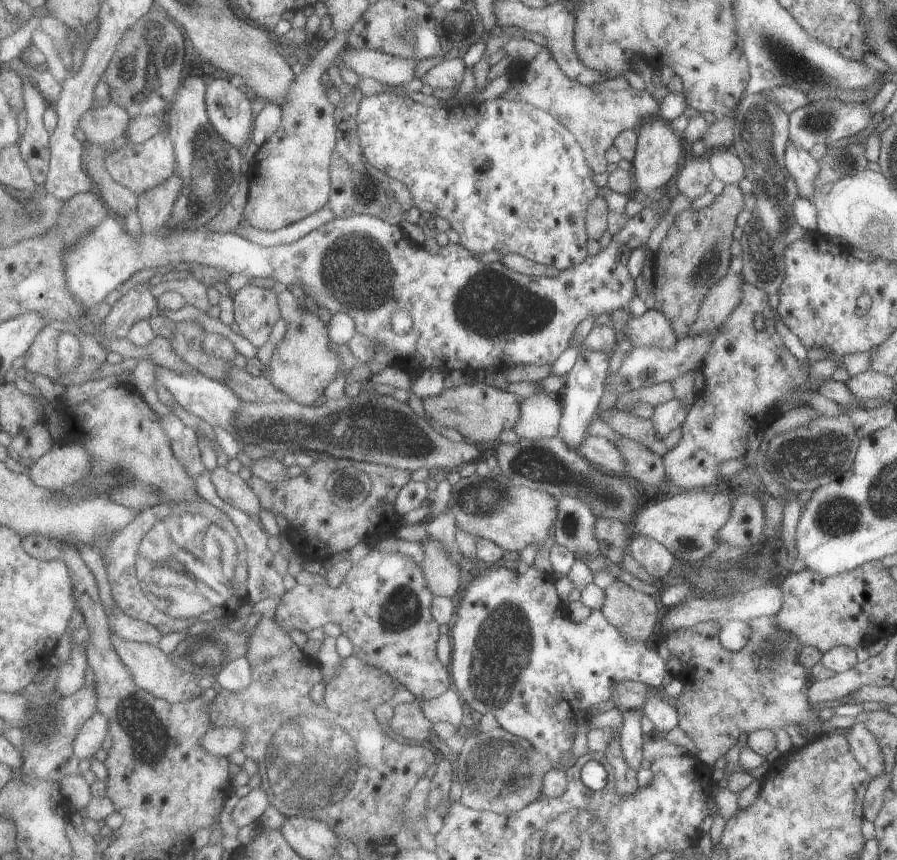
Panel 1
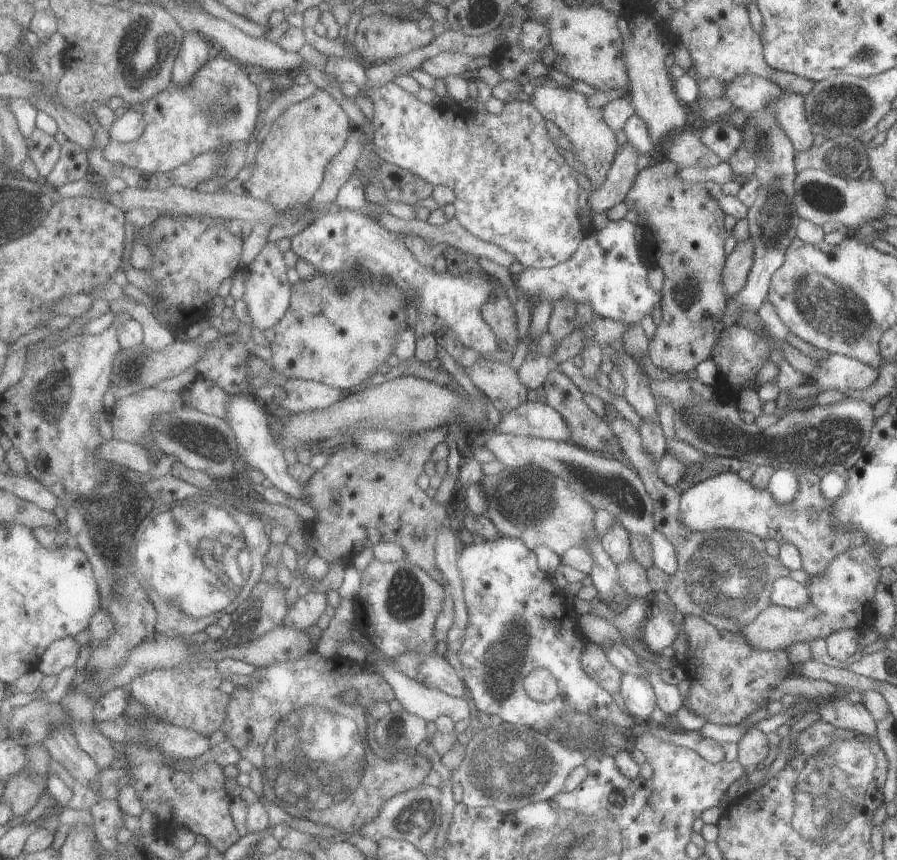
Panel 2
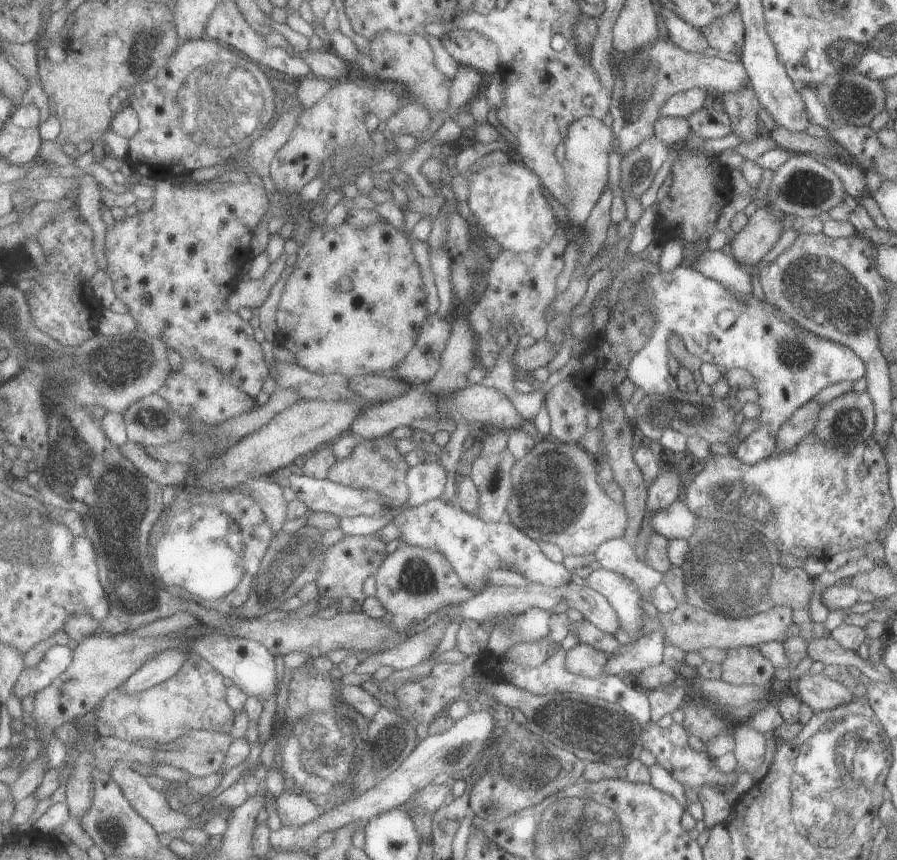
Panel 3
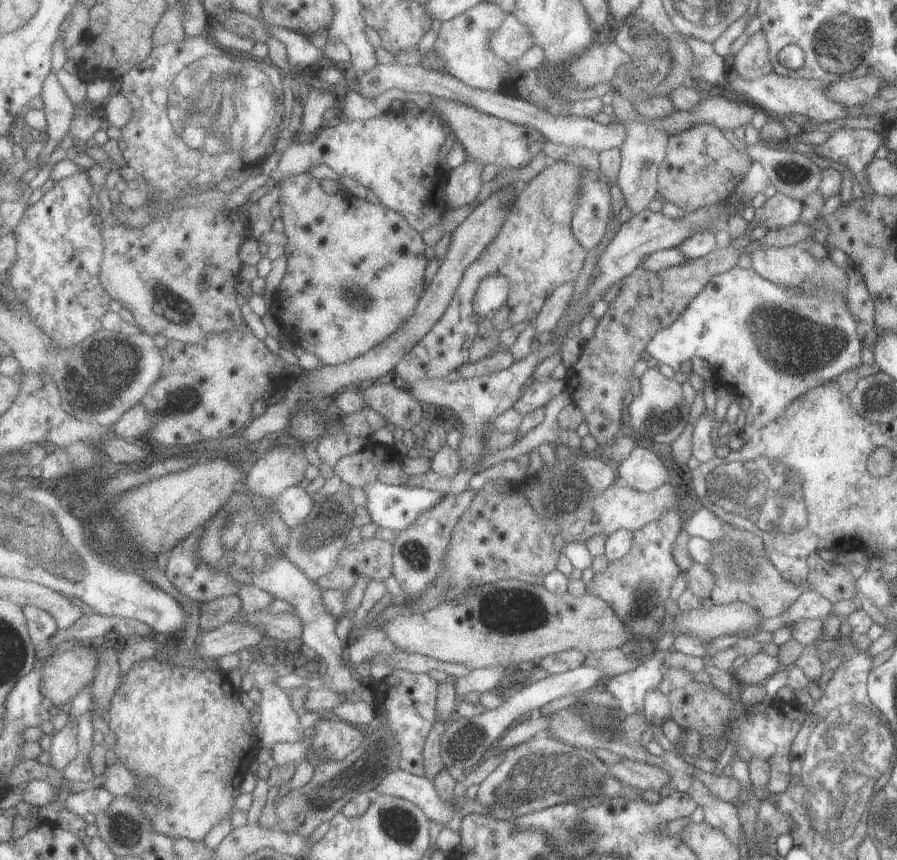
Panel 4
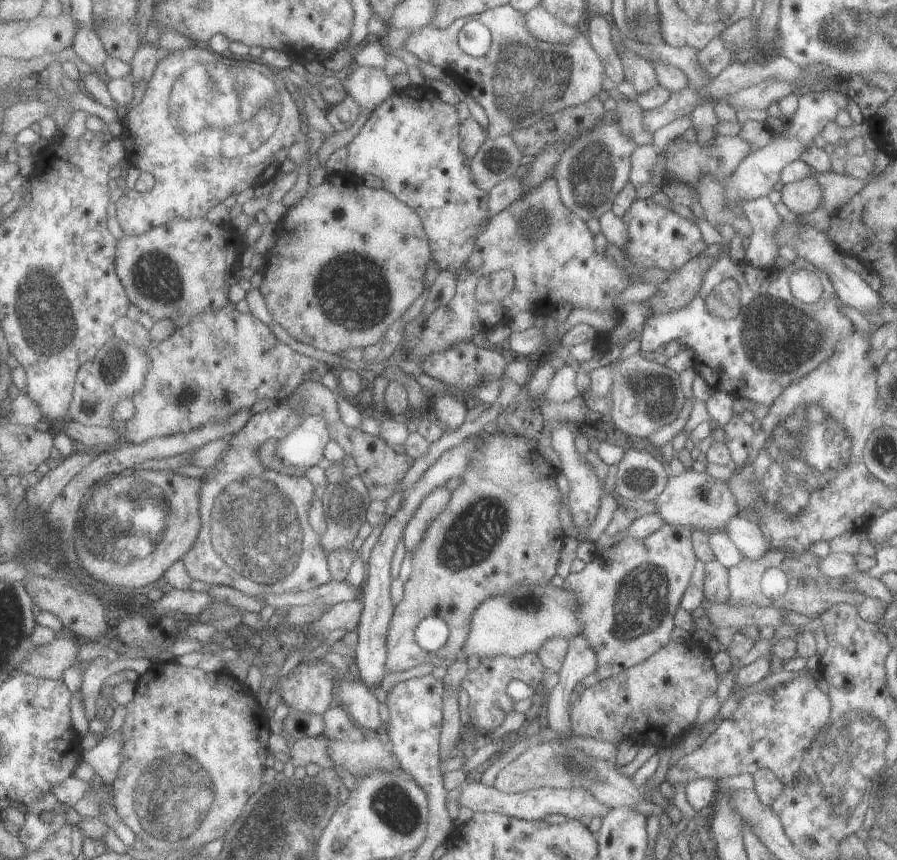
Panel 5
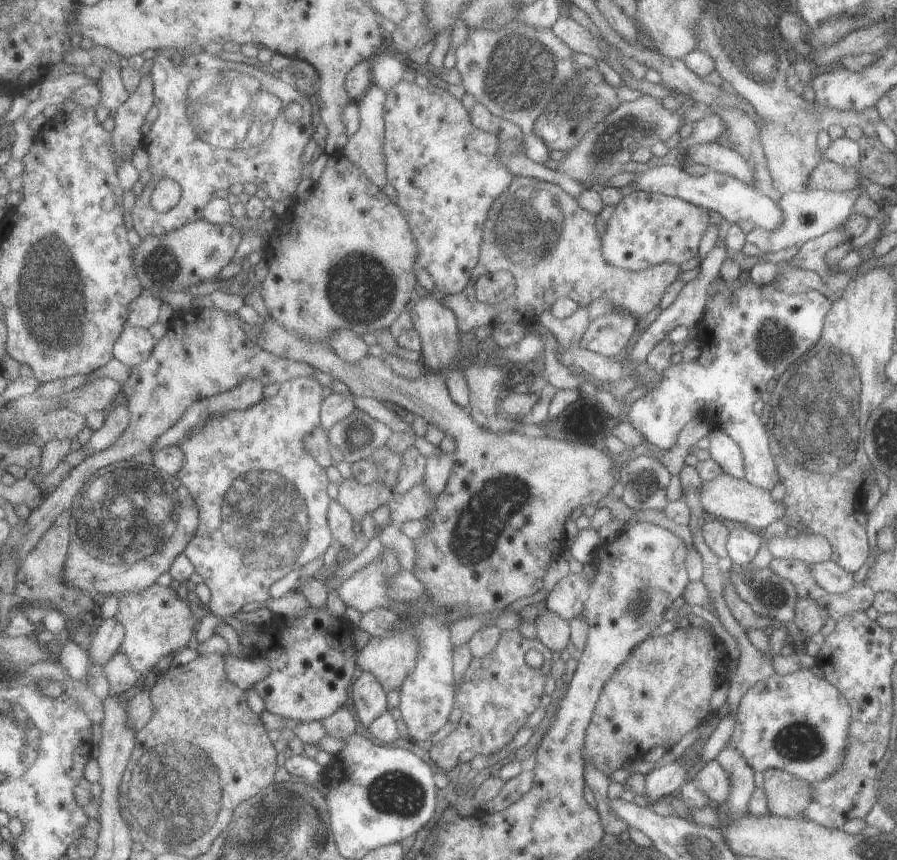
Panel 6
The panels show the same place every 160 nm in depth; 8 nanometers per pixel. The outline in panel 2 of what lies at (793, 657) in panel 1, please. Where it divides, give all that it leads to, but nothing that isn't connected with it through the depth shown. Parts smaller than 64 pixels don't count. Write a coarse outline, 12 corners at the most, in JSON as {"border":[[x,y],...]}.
{"border":[[685,615],[683,706],[737,725],[795,673],[787,649]]}

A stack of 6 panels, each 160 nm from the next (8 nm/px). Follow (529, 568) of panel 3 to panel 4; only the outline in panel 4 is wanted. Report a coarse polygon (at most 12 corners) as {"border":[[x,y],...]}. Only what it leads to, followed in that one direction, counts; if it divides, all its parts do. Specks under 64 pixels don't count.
{"border":[[368,483],[365,507],[378,527],[396,533],[446,495]]}

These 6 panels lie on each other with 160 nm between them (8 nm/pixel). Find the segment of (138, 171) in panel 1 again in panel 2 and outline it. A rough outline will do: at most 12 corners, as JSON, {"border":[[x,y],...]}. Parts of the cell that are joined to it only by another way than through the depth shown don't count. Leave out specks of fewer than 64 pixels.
{"border":[[212,57],[148,100],[148,130],[104,158],[150,176],[252,142],[262,93]]}

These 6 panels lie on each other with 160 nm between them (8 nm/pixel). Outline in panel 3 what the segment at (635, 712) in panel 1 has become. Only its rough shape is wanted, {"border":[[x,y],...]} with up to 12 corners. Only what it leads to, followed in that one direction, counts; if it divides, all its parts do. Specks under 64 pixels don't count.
{"border":[[596,569],[586,586],[605,596],[630,648],[642,637],[641,590],[623,574]]}

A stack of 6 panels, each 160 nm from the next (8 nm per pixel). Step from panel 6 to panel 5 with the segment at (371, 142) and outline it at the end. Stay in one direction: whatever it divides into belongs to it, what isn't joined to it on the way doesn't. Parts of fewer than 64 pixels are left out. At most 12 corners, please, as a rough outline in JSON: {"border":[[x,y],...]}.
{"border":[[353,67],[341,86],[360,111],[376,111],[392,92],[380,68]]}

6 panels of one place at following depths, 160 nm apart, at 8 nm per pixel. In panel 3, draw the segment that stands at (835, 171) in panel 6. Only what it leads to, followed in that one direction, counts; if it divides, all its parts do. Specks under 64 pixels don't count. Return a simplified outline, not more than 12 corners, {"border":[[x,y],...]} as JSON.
{"border":[[762,203],[730,243],[738,266],[771,253],[783,224]]}

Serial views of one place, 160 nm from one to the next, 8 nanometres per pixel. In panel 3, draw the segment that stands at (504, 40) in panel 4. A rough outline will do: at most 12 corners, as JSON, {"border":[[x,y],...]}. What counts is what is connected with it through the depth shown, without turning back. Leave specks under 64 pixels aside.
{"border":[[475,30],[441,38],[448,54],[491,77],[497,44]]}

